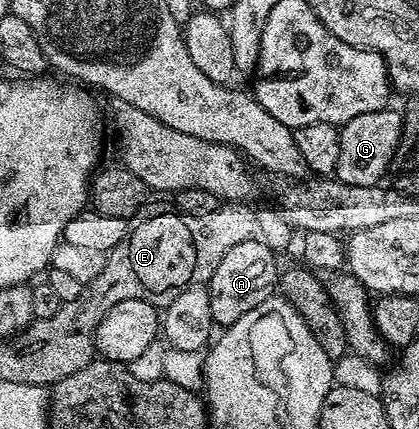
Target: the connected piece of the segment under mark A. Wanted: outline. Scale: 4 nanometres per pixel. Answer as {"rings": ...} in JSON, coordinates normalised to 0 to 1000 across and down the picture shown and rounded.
{"rings":[[[606,550],[580,559],[580,569],[561,569],[532,606],[523,606],[523,625],[499,646],[494,674],[504,737],[520,762],[535,765],[561,755],[570,737],[589,737],[599,718],[618,718],[628,699],[654,692],[666,667],[663,594],[621,552]]]}

